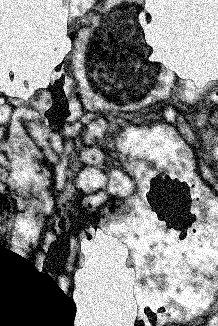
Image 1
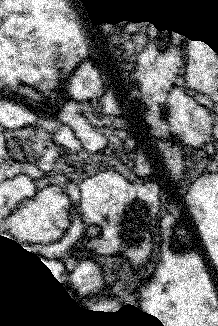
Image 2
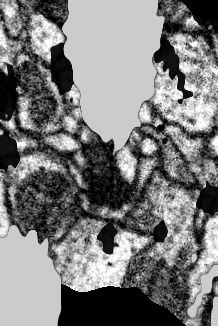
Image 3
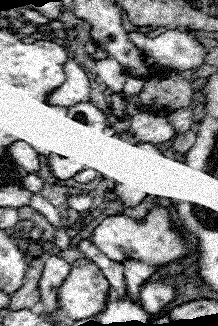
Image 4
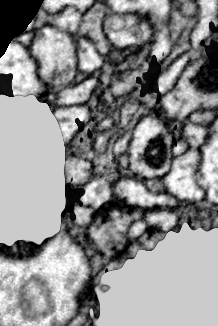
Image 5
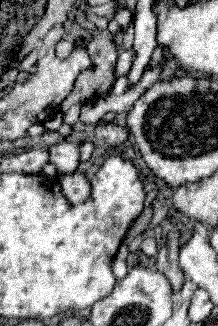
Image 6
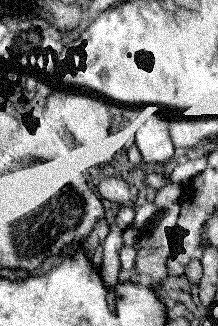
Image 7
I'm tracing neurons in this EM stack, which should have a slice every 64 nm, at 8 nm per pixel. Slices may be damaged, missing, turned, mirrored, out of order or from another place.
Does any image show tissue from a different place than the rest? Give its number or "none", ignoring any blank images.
3

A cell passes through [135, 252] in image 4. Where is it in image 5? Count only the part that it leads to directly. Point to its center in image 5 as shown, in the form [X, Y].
[66, 123]

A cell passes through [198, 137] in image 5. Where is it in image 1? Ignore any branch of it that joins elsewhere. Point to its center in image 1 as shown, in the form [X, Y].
[120, 186]

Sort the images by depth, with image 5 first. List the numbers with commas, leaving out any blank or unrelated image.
5, 4, 2, 7, 6, 1

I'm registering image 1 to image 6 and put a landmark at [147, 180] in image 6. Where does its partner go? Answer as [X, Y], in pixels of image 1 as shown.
[158, 119]

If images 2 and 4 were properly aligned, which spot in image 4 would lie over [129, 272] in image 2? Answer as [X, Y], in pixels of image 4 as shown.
[192, 273]

